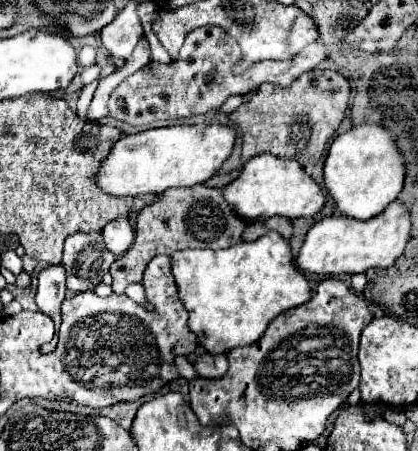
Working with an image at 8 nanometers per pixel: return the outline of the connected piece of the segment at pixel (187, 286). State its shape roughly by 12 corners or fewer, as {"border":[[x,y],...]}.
{"border":[[278,232],[172,256],[208,354],[312,298]]}

